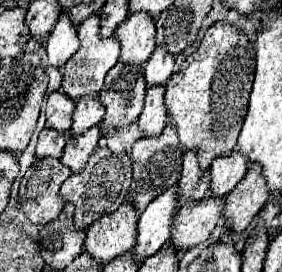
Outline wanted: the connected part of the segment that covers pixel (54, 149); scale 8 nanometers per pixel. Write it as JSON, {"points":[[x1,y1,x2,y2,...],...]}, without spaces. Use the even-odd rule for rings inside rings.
{"points":[[46,125,40,131,38,137,38,147,36,147,36,155,38,157,60,157,64,151,64,133,52,129,50,125]]}

